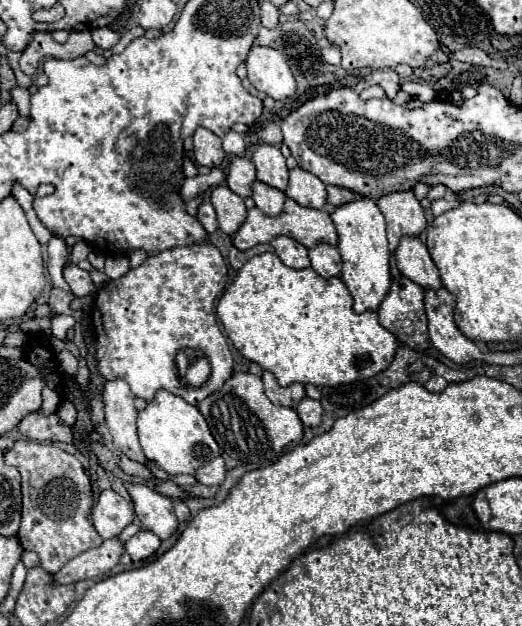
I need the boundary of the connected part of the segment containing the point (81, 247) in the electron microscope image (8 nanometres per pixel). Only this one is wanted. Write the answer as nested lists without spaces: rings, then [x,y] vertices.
[[[76,242],[74,244],[74,248],[72,248],[72,254],[70,254],[70,260],[72,260],[72,264],[78,264],[80,260],[84,260],[88,256],[88,244],[86,242]]]

